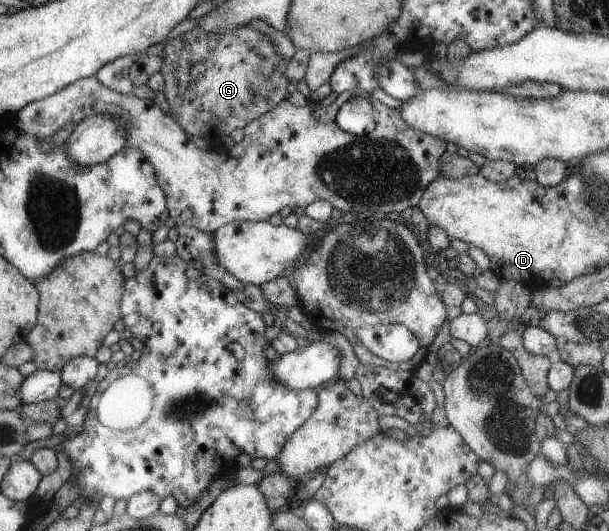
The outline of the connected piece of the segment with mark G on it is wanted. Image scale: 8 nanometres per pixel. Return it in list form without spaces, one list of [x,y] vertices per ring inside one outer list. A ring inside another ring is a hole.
[[[248,24],[223,33],[205,33],[195,26],[163,45],[160,72],[165,83],[162,93],[169,105],[169,116],[187,136],[201,138],[204,132],[212,133],[215,137],[229,135],[286,99],[288,81],[283,73],[285,65],[287,60],[277,55],[269,37]]]

